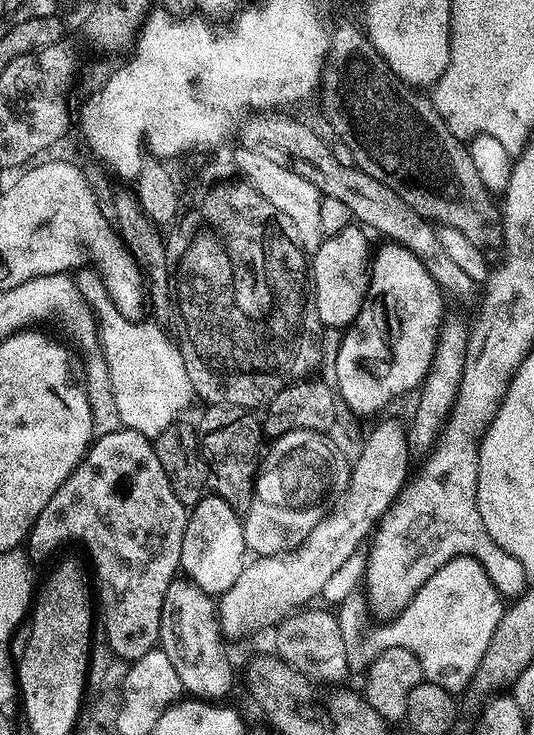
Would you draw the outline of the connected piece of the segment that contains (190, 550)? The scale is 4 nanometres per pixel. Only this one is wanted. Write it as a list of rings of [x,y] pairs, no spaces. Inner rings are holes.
[[[206,494],[191,508],[182,534],[180,566],[183,575],[209,594],[223,594],[238,582],[246,563],[244,522],[241,513],[221,496]]]

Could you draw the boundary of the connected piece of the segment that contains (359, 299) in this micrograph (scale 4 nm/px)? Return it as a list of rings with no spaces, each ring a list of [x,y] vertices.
[[[349,226],[340,233],[325,235],[320,248],[311,257],[310,280],[316,283],[314,303],[321,325],[343,329],[351,325],[360,312],[370,275],[368,240],[364,235],[365,229],[360,226]]]

